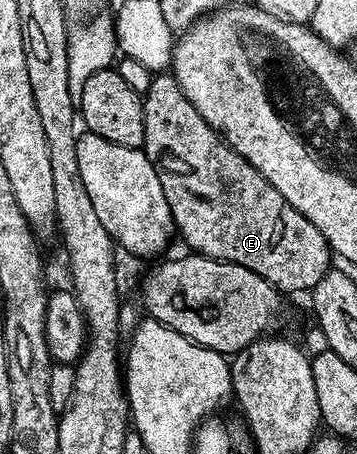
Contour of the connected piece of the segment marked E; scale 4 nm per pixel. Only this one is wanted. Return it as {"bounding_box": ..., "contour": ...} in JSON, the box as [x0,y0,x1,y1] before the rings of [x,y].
{"bounding_box":[142,74,332,294],"contour":[[[158,74],[151,79],[148,90],[144,93],[142,109],[144,110],[144,142],[142,148],[156,170],[156,178],[160,178],[160,186],[164,186],[164,198],[168,198],[174,227],[177,235],[179,237],[182,235],[183,242],[190,247],[187,249],[191,253],[207,256],[213,260],[223,260],[224,262],[232,262],[236,266],[244,266],[248,270],[252,270],[252,274],[260,274],[260,278],[264,278],[273,288],[278,289],[283,294],[289,294],[289,292],[306,294],[314,289],[316,282],[320,282],[320,278],[324,278],[324,274],[331,271],[332,268],[332,264],[330,264],[332,253],[330,247],[326,245],[324,234],[320,234],[320,230],[316,230],[316,226],[312,226],[312,222],[308,222],[308,218],[304,218],[304,214],[300,214],[300,210],[293,208],[284,198],[284,194],[280,194],[280,190],[276,190],[276,186],[272,186],[268,182],[268,178],[264,178],[264,174],[260,174],[260,170],[256,170],[244,157],[236,154],[236,150],[229,148],[226,141],[212,130],[212,126],[208,126],[208,122],[204,122],[204,118],[200,118],[200,110],[196,110],[196,106],[192,106],[192,102],[188,102],[185,94],[178,89],[178,83],[174,81],[173,75]]]}

